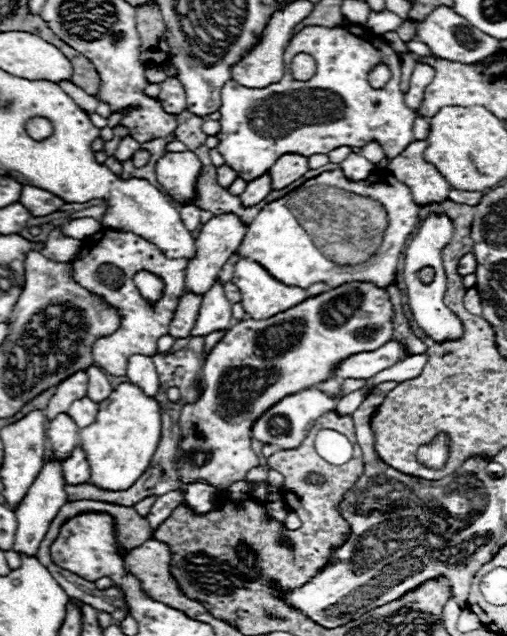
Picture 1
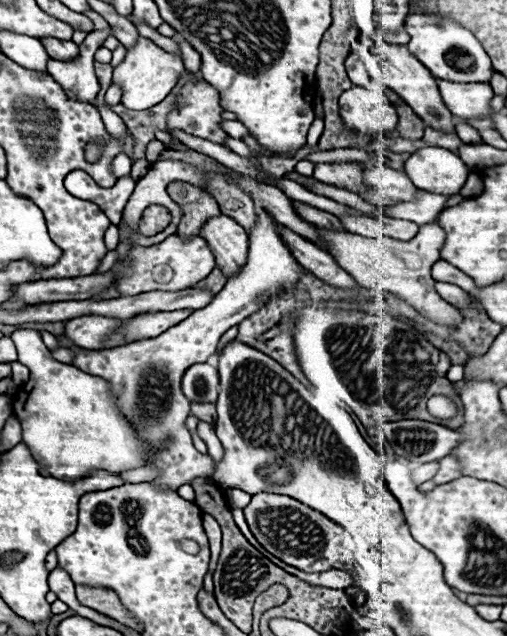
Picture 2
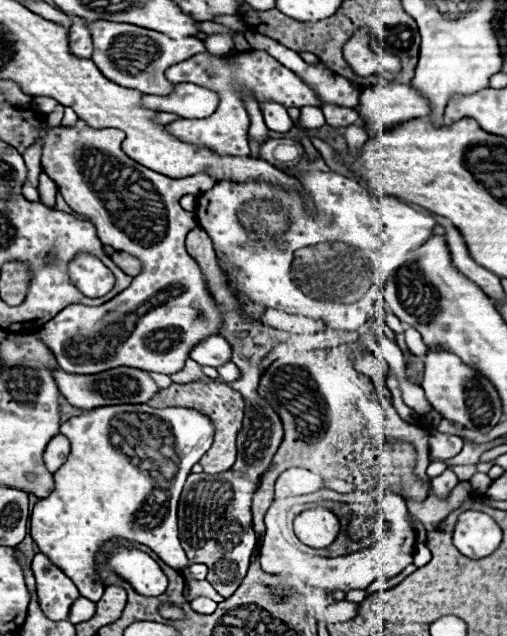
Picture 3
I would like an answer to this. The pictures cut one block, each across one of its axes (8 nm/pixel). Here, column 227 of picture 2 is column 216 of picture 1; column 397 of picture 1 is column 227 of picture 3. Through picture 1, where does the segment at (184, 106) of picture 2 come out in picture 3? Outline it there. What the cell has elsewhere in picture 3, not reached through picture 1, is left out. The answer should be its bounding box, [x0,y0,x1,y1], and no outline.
[164,50,321,156]

